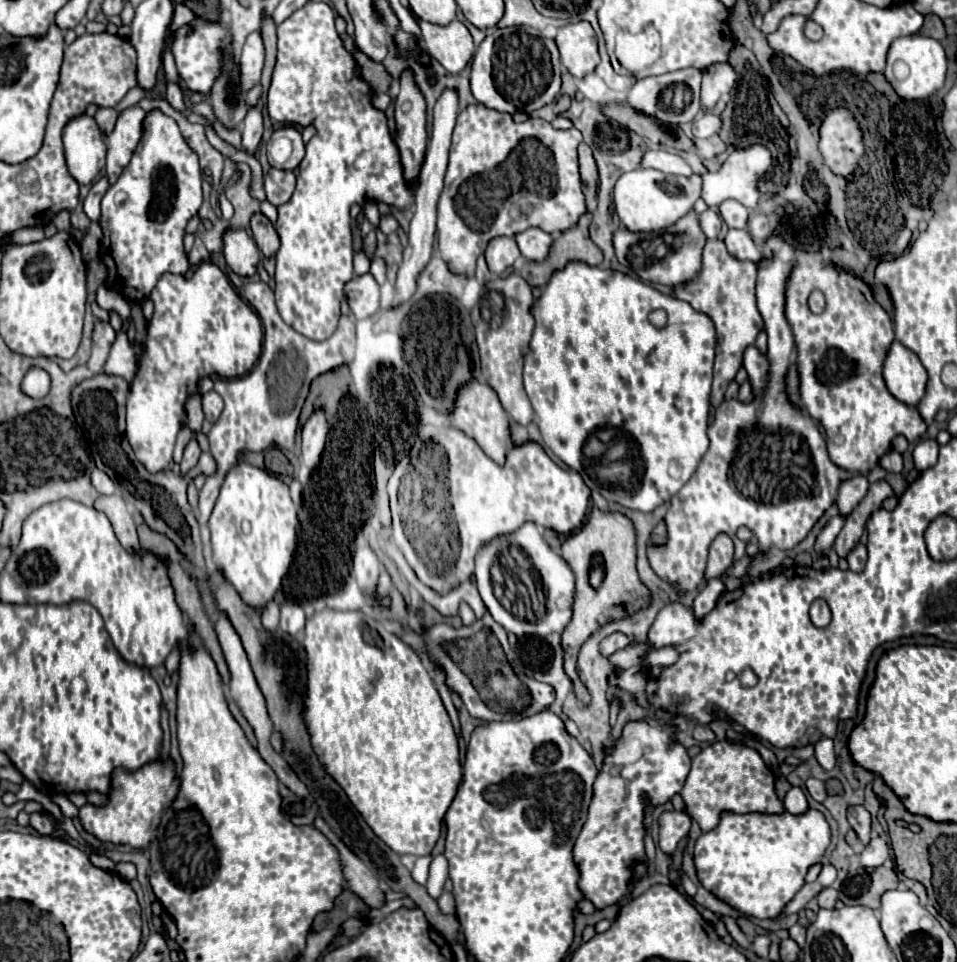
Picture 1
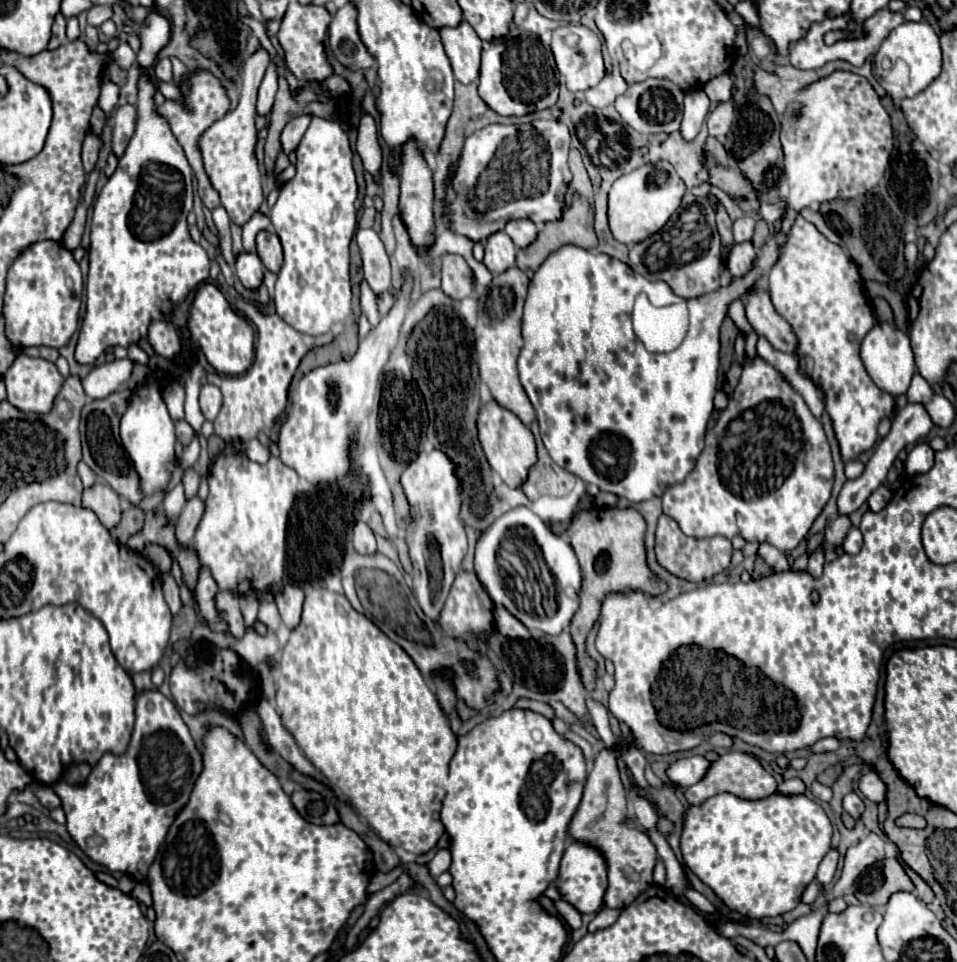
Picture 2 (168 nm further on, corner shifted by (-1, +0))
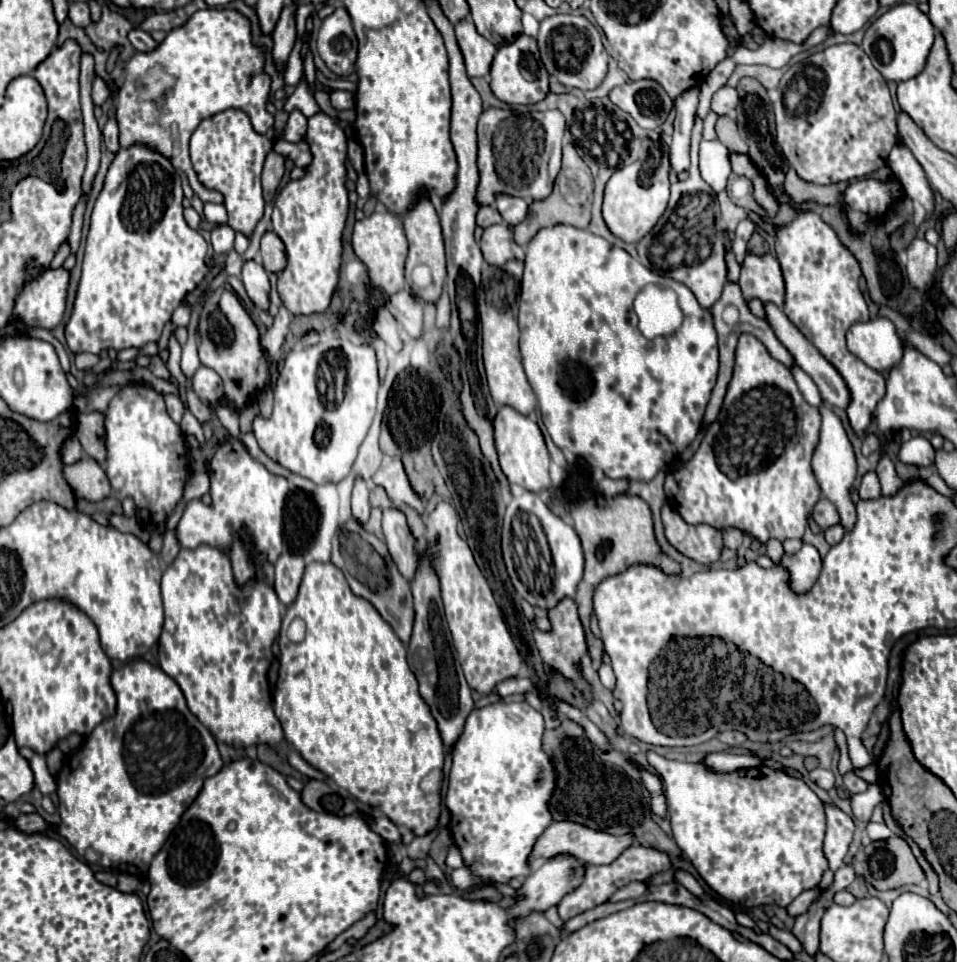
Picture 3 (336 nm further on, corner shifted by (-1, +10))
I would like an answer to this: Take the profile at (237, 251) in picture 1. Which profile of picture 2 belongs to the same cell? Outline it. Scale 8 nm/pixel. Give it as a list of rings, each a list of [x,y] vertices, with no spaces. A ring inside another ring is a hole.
[[[241,252],[235,258],[235,274],[245,288],[259,288],[263,282],[263,262],[257,252]]]

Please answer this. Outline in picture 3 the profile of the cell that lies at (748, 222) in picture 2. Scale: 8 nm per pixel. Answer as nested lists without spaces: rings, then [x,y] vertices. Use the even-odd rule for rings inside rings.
[[[749,218],[741,220],[739,226],[737,226],[737,230],[735,230],[735,236],[733,236],[733,248],[735,248],[735,244],[747,244],[753,232],[755,232],[753,222]]]

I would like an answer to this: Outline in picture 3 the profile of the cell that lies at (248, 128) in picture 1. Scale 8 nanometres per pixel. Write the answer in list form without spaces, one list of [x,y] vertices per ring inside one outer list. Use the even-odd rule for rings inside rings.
[[[289,4],[283,8],[281,16],[279,16],[279,22],[273,30],[273,58],[275,58],[275,64],[277,68],[281,70],[293,50],[293,44],[295,44],[295,38],[297,38],[297,28],[295,28],[295,12],[297,12],[297,4]]]

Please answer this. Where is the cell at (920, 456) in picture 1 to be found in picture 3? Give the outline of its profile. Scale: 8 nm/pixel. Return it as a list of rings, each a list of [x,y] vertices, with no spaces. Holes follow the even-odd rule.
[[[915,436],[907,442],[901,444],[899,450],[899,460],[905,464],[915,464],[915,466],[931,466],[935,458],[935,450],[931,446],[931,442],[923,436]]]

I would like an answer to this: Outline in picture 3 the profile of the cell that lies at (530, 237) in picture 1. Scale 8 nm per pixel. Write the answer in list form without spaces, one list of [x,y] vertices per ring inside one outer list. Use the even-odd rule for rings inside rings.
[[[497,194],[495,196],[495,208],[501,212],[503,220],[511,226],[523,222],[523,218],[527,216],[527,200],[517,198],[517,196],[507,196],[507,194]]]

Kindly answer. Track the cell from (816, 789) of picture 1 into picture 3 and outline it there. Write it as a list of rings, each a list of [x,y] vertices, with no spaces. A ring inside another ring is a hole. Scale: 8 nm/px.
[[[815,768],[809,772],[809,778],[823,790],[831,790],[833,784],[835,784],[835,778],[833,778],[833,772],[831,770],[825,770],[825,768]]]

